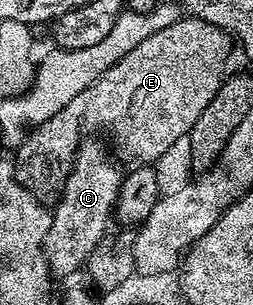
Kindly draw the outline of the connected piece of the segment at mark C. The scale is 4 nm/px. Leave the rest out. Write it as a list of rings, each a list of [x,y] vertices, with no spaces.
[[[90,140],[84,141],[82,145],[80,145],[78,153],[75,154],[75,163],[71,166],[71,174],[67,178],[67,182],[63,185],[63,189],[58,195],[57,201],[54,203],[54,205],[56,204],[56,206],[53,206],[49,232],[46,233],[45,244],[43,245],[43,250],[46,252],[47,263],[51,269],[52,275],[66,276],[76,273],[76,271],[78,271],[80,267],[82,267],[84,263],[86,263],[87,257],[90,256],[93,252],[93,248],[97,248],[97,244],[100,242],[100,240],[102,240],[102,238],[106,238],[109,233],[109,227],[107,227],[107,225],[110,224],[111,218],[113,222],[115,206],[117,205],[117,203],[119,203],[119,190],[123,186],[125,174],[124,171],[121,172],[118,170],[118,168],[120,169],[120,167],[117,165],[116,159],[109,153],[109,150],[108,154],[109,155],[107,155],[106,148],[103,147],[101,143],[90,142]]]

